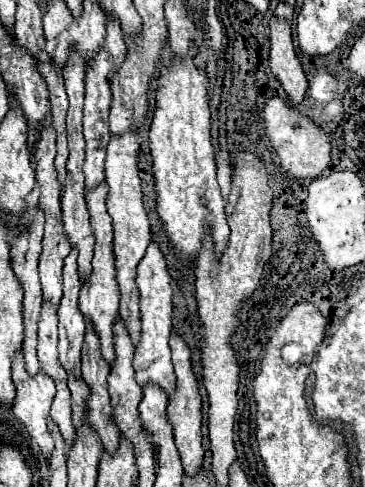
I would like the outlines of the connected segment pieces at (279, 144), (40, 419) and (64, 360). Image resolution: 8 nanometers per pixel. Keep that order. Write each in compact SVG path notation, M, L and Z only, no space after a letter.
M273 97L265 105L263 119L265 119L265 135L269 137L271 147L275 149L279 157L281 171L285 171L287 175L295 179L315 179L323 171L327 171L329 161L331 161L329 157L331 143L329 143L327 133L321 127L317 127L309 117L297 113L287 101Z
M17 353L17 357L13 357L13 381L17 387L17 401L13 405L13 415L15 419L23 425L23 429L29 433L29 447L35 455L43 455L45 459L49 459L49 453L53 451L53 439L49 435L49 425L47 425L47 415L55 397L55 383L53 379L49 379L47 375L39 373L37 377L29 377L25 367L23 367L23 355Z
M77 249L65 257L63 267L63 299L59 307L59 363L67 375L81 379L81 349L85 337L85 321L77 307L81 281L77 277Z

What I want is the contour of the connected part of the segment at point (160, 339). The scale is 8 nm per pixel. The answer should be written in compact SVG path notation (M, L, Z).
M151 243L147 247L145 257L141 259L137 267L137 289L139 289L139 303L141 303L141 341L135 347L135 377L141 387L147 383L157 383L157 387L171 395L175 393L175 373L171 363L171 351L169 351L169 337L171 337L171 275L167 271L167 263L163 253L159 251L157 243Z

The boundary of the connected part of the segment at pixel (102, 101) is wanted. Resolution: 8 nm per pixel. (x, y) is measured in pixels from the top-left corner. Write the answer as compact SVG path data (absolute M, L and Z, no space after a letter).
M107 21L105 45L85 75L85 107L83 107L83 133L85 133L85 143L87 143L87 147L85 147L87 157L85 157L85 167L83 167L83 171L85 171L85 193L89 193L91 189L95 189L99 183L105 181L103 161L105 161L107 143L111 139L111 135L109 135L109 109L111 109L109 81L113 79L113 73L125 61L125 51L127 51L127 45L123 41L123 33L121 33L119 23Z

